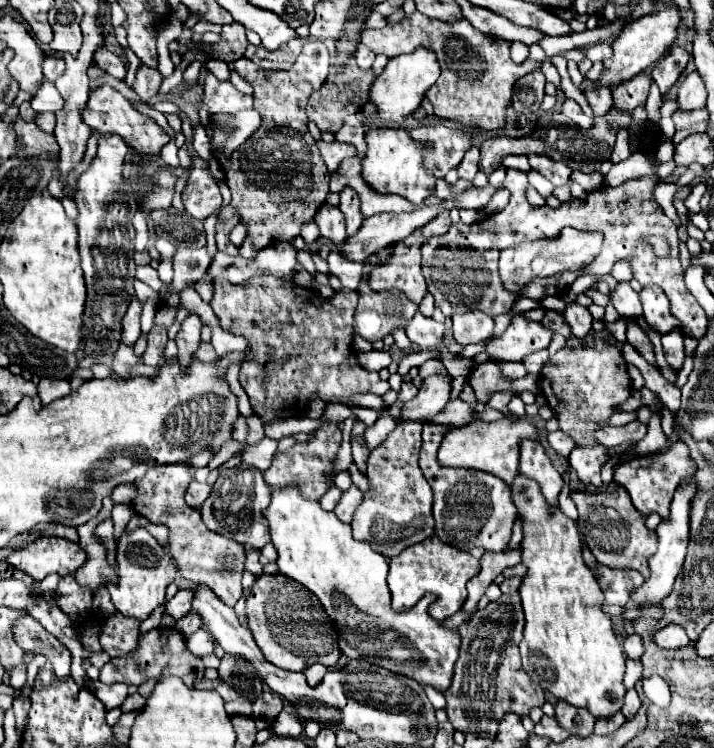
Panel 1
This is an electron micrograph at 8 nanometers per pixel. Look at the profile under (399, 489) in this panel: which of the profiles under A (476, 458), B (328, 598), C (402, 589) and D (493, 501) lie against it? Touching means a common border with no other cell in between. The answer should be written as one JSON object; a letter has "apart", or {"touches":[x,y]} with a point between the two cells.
{"A":"apart","B":{"touches":[366,541]},"C":{"touches":[410,546]},"D":{"touches":[426,480]}}

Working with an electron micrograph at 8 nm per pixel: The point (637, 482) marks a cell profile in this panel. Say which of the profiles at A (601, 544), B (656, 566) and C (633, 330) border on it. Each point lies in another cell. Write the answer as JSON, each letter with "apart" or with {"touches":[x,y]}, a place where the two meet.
{"A":{"touches":[631,499]},"B":{"touches":[673,495]},"C":"apart"}

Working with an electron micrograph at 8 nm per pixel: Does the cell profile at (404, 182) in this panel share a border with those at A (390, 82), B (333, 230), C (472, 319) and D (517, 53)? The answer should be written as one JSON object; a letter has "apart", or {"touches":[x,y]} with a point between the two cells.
{"A":{"touches":[392,126]},"B":"apart","C":"apart","D":"apart"}

